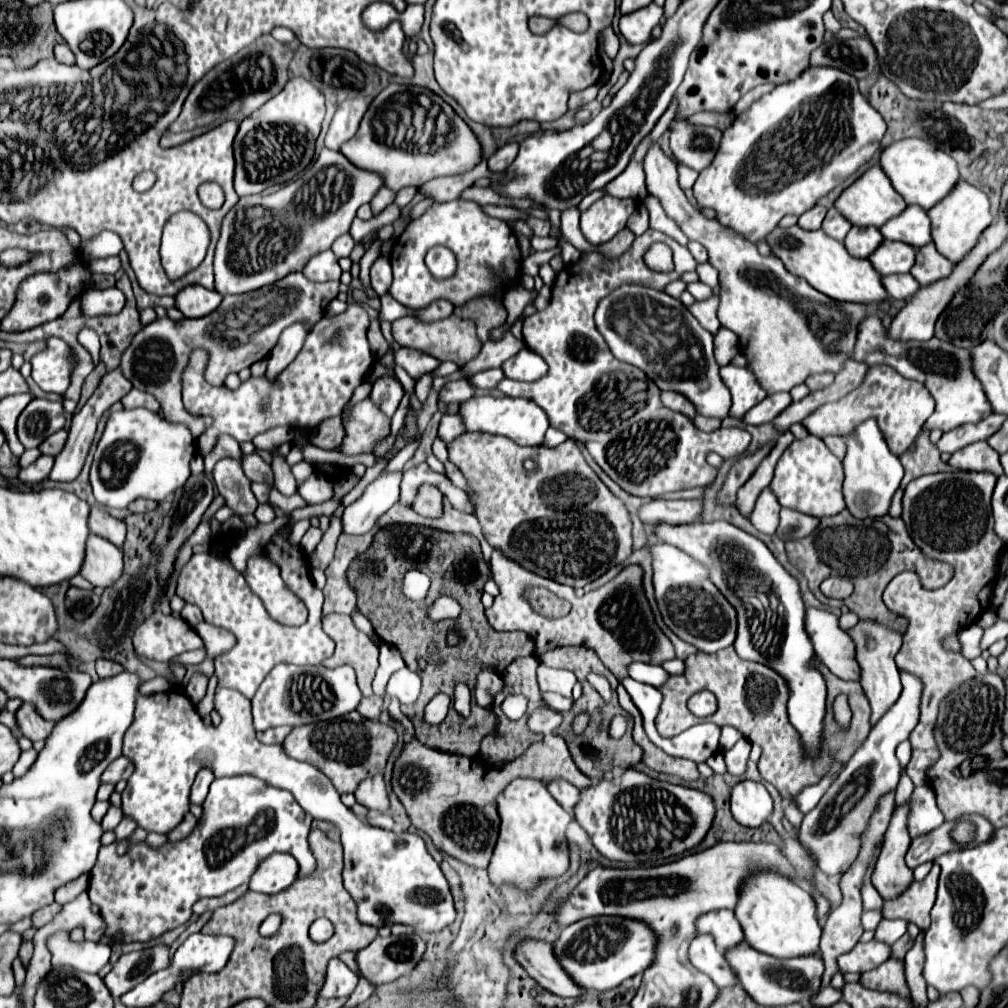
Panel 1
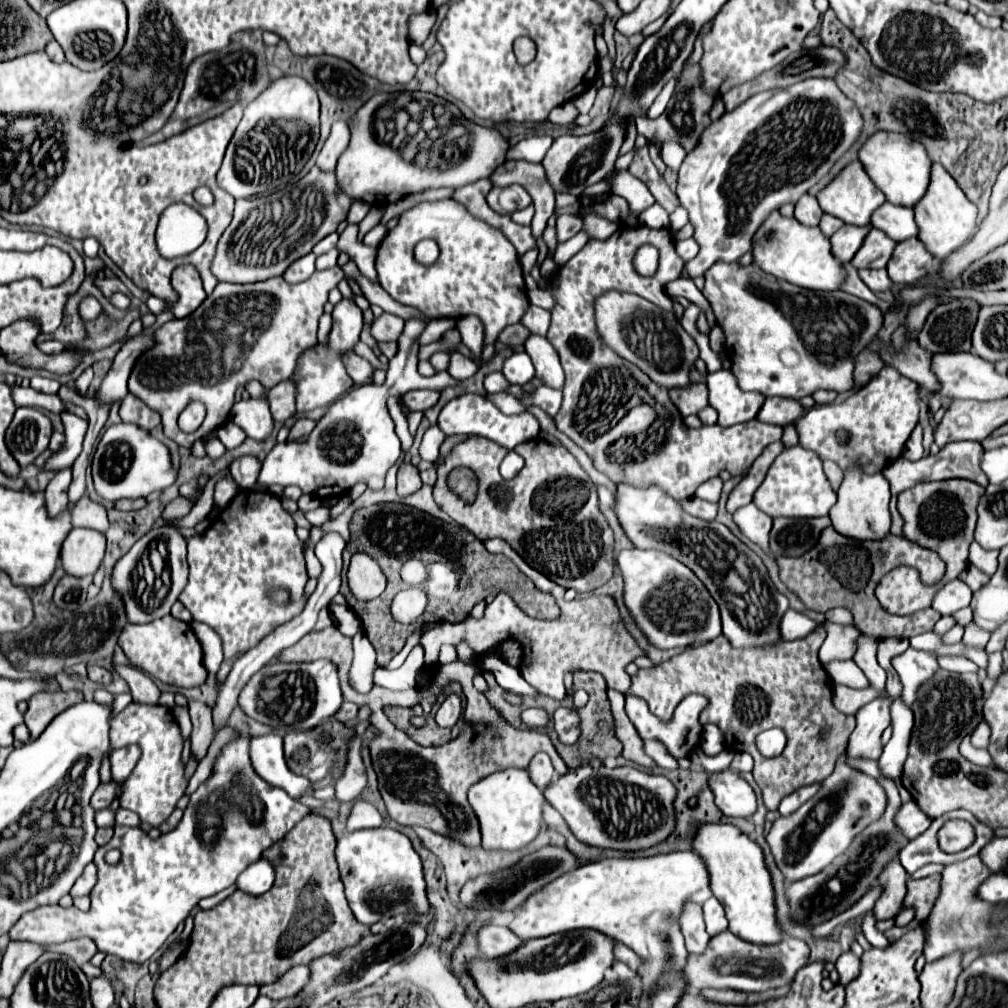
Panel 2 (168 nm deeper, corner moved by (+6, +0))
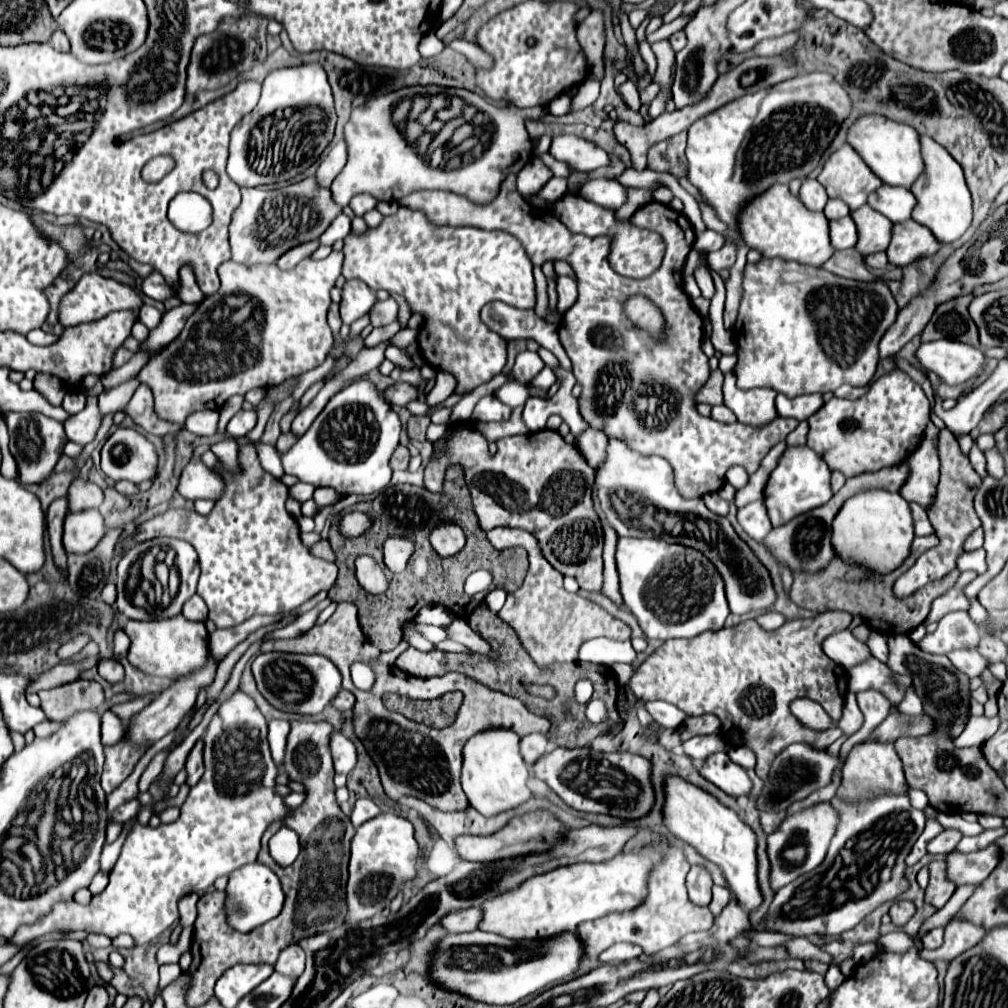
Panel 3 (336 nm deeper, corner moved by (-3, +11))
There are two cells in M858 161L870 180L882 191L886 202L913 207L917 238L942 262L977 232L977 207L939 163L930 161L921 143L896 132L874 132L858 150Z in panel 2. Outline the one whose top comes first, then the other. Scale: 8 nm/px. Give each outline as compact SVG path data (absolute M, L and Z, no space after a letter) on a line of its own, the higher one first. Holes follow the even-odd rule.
M874 132L858 150L858 161L890 204L914 207L926 194L932 161L923 145L908 136L896 132Z
M932 161L930 168L930 184L926 194L913 207L917 238L934 255L936 261L942 262L957 248L961 248L973 234L977 232L977 207L958 187L956 180L939 163Z

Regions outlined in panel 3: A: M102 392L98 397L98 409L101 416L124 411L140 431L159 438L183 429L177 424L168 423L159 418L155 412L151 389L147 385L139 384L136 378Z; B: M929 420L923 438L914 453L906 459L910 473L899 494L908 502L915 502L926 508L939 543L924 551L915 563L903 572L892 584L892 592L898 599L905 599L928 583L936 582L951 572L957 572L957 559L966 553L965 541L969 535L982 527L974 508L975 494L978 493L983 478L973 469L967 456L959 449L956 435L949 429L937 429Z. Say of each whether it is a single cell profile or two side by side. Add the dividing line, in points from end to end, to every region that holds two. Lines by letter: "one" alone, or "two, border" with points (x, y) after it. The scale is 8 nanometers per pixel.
A: two, border (139, 384), (126, 403), (124, 410)
B: two, border (940, 430), (937, 440), (937, 453), (940, 463), (939, 478), (933, 500), (925, 507)

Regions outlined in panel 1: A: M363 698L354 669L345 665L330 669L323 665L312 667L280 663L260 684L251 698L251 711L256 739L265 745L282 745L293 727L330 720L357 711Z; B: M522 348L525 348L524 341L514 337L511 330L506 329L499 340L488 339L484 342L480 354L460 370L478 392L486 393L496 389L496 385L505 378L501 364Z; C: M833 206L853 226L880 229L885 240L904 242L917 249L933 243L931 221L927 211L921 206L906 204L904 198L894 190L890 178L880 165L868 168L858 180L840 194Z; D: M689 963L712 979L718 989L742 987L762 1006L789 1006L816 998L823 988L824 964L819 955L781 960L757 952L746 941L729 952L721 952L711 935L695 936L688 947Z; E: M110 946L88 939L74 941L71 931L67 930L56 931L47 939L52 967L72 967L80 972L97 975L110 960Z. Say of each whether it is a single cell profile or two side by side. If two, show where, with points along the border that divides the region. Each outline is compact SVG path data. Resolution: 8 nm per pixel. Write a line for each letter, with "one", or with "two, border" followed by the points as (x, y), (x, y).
A: two, border (293, 726), (283, 724), (255, 731)
B: two, border (500, 367), (490, 367), (477, 371), (468, 378)
C: two, border (908, 205), (894, 218), (881, 229)
D: two, border (725, 953), (725, 959), (735, 971), (740, 985)
E: one

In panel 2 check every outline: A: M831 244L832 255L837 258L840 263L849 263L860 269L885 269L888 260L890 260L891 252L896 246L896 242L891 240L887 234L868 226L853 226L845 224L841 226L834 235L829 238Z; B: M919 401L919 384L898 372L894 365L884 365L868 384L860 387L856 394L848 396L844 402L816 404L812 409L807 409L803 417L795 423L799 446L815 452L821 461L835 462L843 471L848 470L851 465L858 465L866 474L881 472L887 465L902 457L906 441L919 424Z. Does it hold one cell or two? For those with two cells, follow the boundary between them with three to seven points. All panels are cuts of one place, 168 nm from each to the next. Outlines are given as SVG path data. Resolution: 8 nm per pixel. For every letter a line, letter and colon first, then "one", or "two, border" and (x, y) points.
A: two, border (871, 227), (859, 245), (849, 263)
B: one

